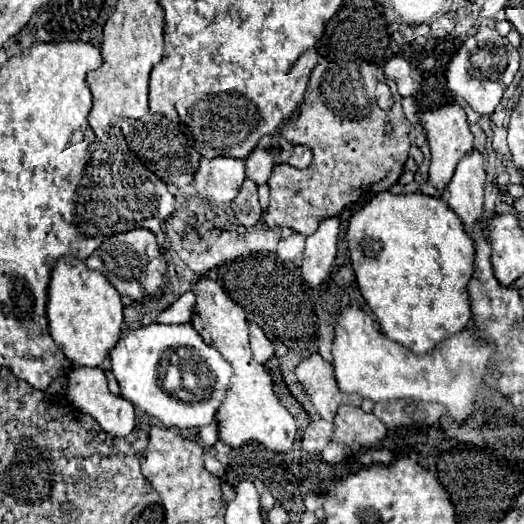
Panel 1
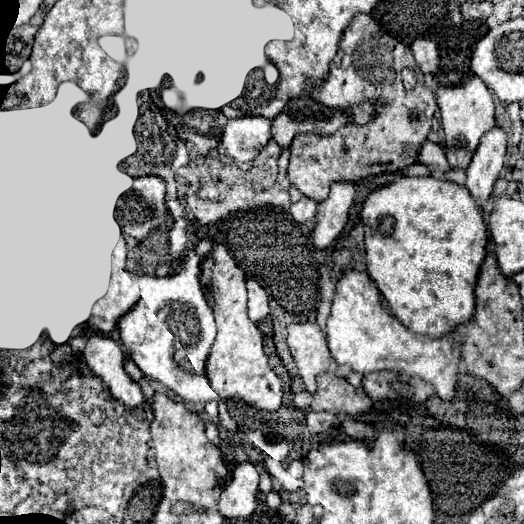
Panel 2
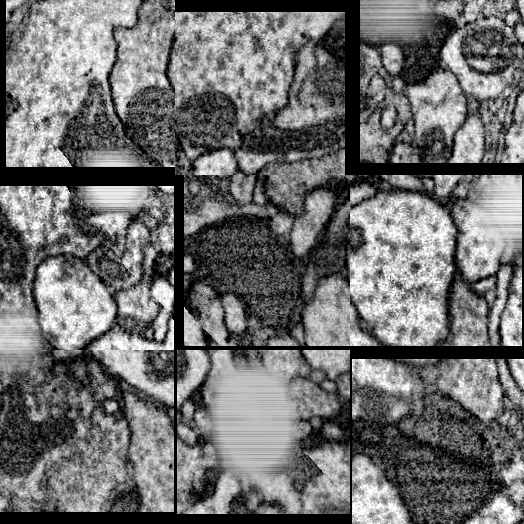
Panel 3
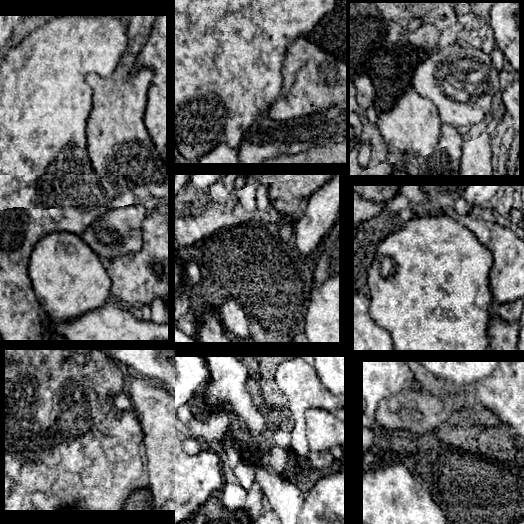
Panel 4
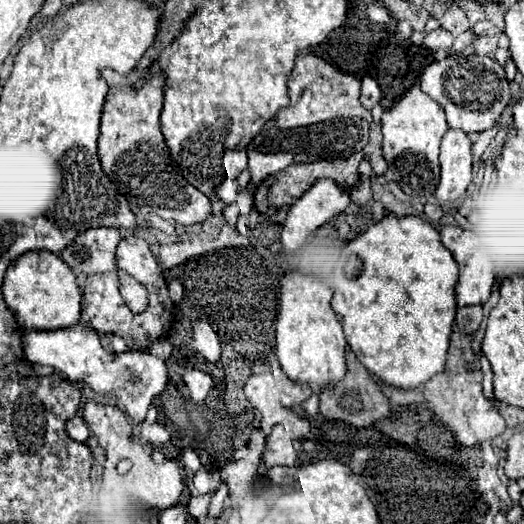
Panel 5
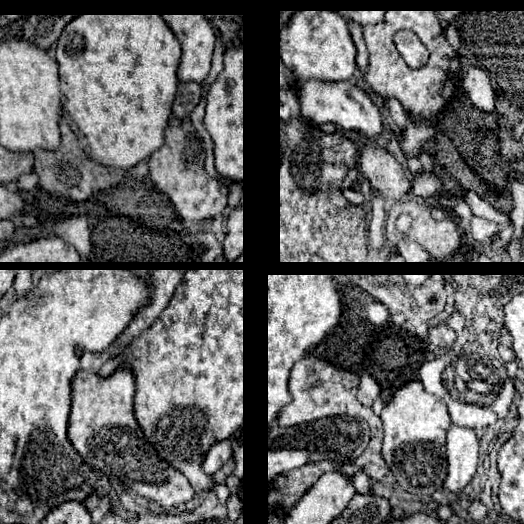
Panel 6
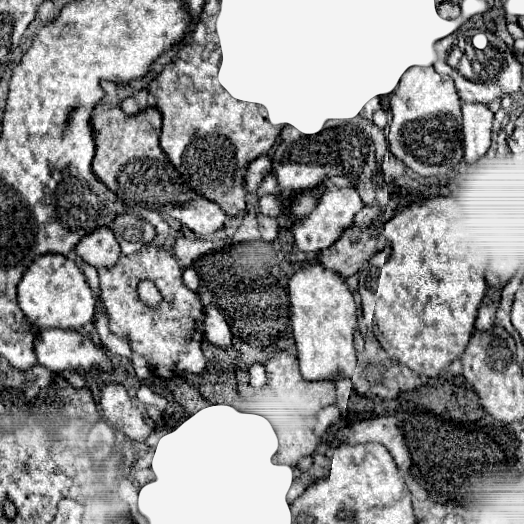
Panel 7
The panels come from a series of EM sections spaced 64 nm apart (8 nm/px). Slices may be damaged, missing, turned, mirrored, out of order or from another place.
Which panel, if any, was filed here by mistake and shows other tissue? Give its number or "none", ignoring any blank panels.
none

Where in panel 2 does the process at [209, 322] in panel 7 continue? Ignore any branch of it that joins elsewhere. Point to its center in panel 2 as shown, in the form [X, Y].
[258, 303]

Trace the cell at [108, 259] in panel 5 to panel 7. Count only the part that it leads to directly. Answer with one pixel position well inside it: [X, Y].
[101, 250]

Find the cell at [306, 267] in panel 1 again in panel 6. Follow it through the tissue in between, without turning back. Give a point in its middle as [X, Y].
[332, 495]

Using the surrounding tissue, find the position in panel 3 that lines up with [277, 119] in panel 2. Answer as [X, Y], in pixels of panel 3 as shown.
[236, 150]

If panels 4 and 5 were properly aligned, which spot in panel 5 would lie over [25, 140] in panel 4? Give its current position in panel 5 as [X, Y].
[41, 129]

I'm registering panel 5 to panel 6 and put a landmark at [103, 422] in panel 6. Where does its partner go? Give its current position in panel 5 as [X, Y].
[128, 147]

